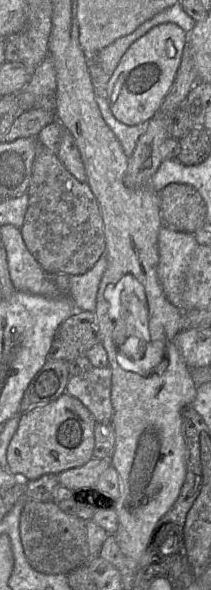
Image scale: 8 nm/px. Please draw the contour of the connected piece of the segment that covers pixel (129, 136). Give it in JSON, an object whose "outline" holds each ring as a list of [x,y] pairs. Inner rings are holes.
{"outline":[[[96,96],[95,101],[106,124],[120,142],[125,155],[130,158],[139,137],[145,132],[145,125],[128,126],[118,121],[113,115],[106,96]]]}

